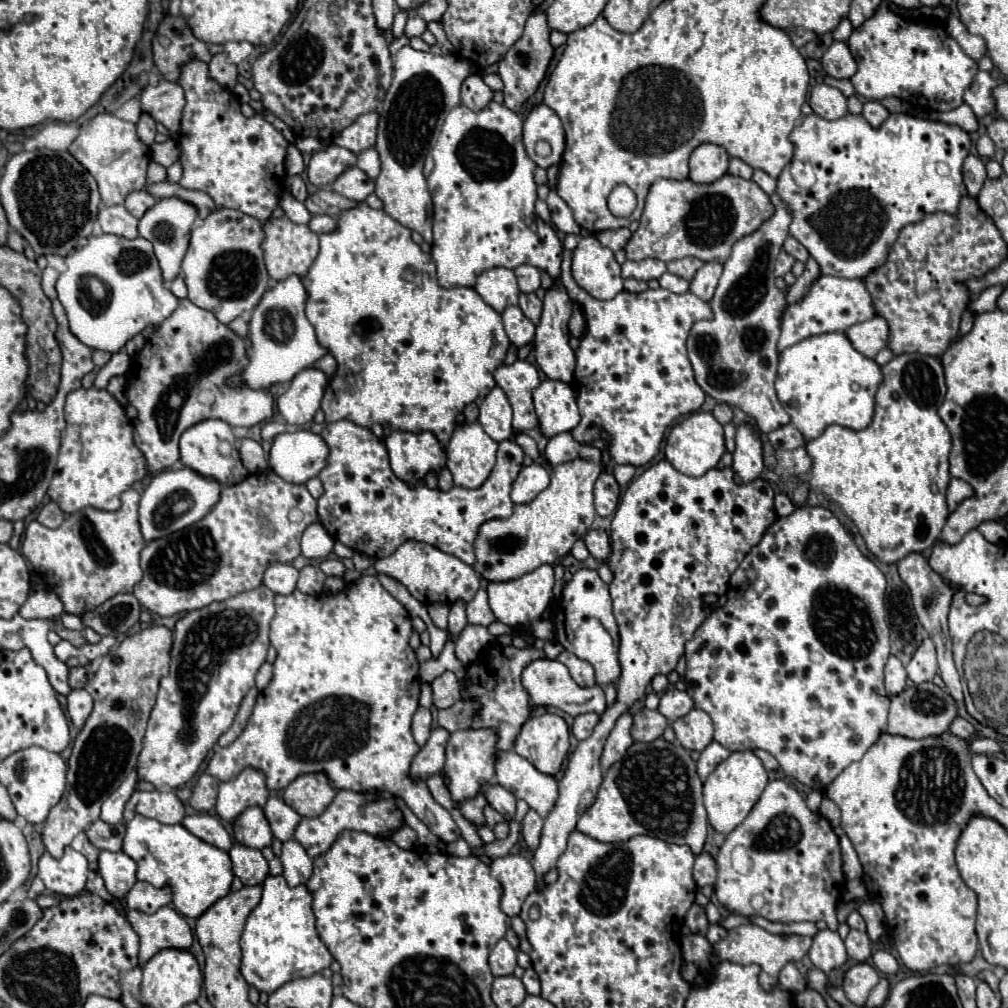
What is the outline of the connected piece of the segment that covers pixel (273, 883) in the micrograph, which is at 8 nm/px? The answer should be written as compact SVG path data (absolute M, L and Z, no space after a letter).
M268 876L262 884L262 900L250 912L242 932L242 976L260 992L274 992L282 984L328 968L332 954L320 940L314 926L312 894L304 884L290 888L284 876Z

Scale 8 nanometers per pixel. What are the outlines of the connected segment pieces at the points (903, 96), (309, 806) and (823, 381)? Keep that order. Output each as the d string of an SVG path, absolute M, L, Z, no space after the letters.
M886 4L852 32L848 46L858 64L858 72L850 82L854 84L856 94L866 100L894 96L924 110L948 112L964 102L964 90L978 72L978 64L958 48L956 40L948 36L944 26L930 26L902 18Z
M322 772L302 774L284 790L282 800L300 816L320 816L334 800L336 790Z
M828 332L820 336L810 336L790 348L786 348L780 354L778 364L778 378L776 378L776 392L782 408L788 412L790 422L806 436L806 438L818 438L826 426L838 424L850 430L864 430L870 426L874 416L874 396L878 392L878 386L882 384L882 370L880 366L860 354L848 336L844 332Z

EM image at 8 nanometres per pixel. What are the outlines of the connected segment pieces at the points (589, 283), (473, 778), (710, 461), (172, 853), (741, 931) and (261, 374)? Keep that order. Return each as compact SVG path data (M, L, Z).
M594 234L580 238L572 256L572 274L574 280L598 300L610 300L624 290L614 252L604 248Z
M466 728L450 736L446 746L444 774L448 776L448 792L454 802L464 802L476 796L486 784L494 780L494 760L496 760L498 736L492 728Z
M694 412L690 416L686 416L682 422L678 422L672 432L668 434L666 446L664 446L664 454L666 460L672 462L672 466L686 474L686 476L702 476L708 470L712 470L720 456L726 452L724 446L724 432L722 432L722 424L718 424L718 420L714 420L714 416L710 412Z
M136 814L126 824L122 850L138 864L138 880L150 882L156 888L162 888L162 884L172 886L174 908L188 918L198 918L218 898L230 892L230 884L234 878L230 856L220 848L196 838L180 824L170 826L158 820L144 818L142 814Z
M746 924L730 930L724 940L714 944L714 950L716 950L714 962L730 960L730 962L744 962L744 964L760 964L762 966L760 984L764 988L772 988L774 984L778 984L778 972L782 970L782 964L800 960L804 954L808 954L810 944L812 944L812 938L808 936L778 936L778 934L768 934L766 930L754 924Z
M290 276L280 280L272 290L268 290L258 306L252 310L250 318L250 338L252 348L248 350L250 364L246 366L242 376L230 378L232 386L248 384L252 388L268 388L276 382L290 382L300 370L312 366L318 358L326 354L326 350L318 344L316 334L308 318L304 316L306 290L298 276Z

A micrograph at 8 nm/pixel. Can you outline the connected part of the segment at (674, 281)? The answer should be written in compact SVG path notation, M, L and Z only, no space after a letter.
M670 272L662 274L662 276L658 278L658 282L660 282L662 288L666 288L666 290L670 290L670 292L676 292L676 294L684 294L684 292L688 290L688 282L682 280L680 276L670 274Z

